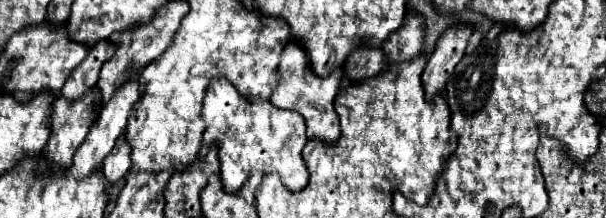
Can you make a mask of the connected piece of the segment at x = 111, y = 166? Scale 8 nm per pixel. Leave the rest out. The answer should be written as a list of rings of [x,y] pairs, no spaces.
[[[122,137],[120,141],[116,141],[116,147],[108,153],[108,157],[102,163],[104,177],[110,183],[114,183],[114,181],[118,181],[120,177],[124,177],[128,173],[130,165],[132,165],[132,161],[130,161],[130,147],[128,147],[128,141]]]

